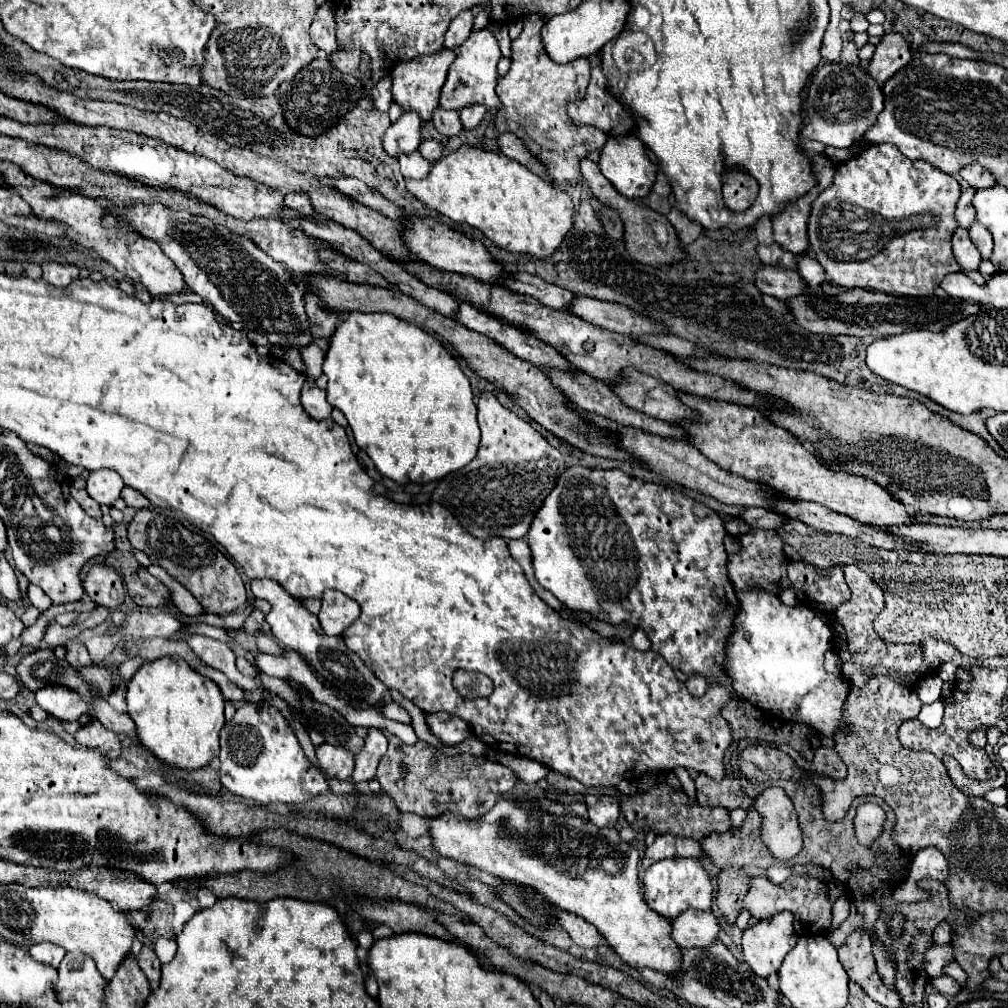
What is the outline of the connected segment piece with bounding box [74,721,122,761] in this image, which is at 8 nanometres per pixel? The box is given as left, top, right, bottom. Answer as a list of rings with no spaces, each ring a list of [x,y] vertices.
[[[90,721],[86,725],[82,725],[76,733],[74,733],[74,739],[84,745],[84,747],[92,747],[92,749],[100,749],[102,755],[108,759],[108,761],[114,761],[118,759],[120,751],[122,751],[122,745],[116,737],[114,731],[106,729],[104,725],[100,725],[98,721]]]

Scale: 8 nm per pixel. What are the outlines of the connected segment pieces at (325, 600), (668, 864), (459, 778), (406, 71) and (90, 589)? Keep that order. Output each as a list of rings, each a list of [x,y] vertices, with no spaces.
[[[332,589],[324,591],[318,619],[326,635],[330,637],[342,635],[356,621],[358,615],[360,615],[360,605],[354,599],[346,597],[340,591],[332,591]]]
[[[662,859],[652,863],[644,873],[644,899],[650,909],[662,917],[678,917],[684,909],[708,911],[712,907],[712,881],[698,859]]]
[[[398,737],[388,739],[388,751],[380,759],[376,779],[402,813],[436,817],[450,811],[468,819],[488,813],[516,783],[516,775],[508,767],[490,761],[486,755],[462,753],[460,757],[446,757],[436,753],[426,741],[406,745]]]
[[[442,49],[442,51],[432,53],[432,55],[414,57],[412,61],[396,61],[394,63],[394,75],[392,75],[394,101],[402,109],[418,111],[420,117],[424,121],[428,121],[432,117],[432,111],[438,107],[440,89],[444,85],[444,77],[446,77],[446,73],[448,73],[448,69],[450,69],[454,59],[456,59],[456,51],[454,49]]]
[[[94,563],[82,585],[84,585],[86,595],[96,605],[104,605],[110,611],[114,611],[118,605],[122,605],[122,601],[126,597],[120,575],[106,563]]]

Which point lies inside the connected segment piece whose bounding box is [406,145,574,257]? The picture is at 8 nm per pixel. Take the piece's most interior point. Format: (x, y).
(515, 209)

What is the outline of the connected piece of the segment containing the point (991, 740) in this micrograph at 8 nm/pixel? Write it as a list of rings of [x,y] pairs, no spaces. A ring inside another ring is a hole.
[[[990,727],[987,729],[987,743],[985,747],[985,751],[989,755],[989,758],[997,758],[993,752],[993,747],[998,743],[998,739],[1002,737],[1002,733],[1000,733],[1000,729],[996,729],[996,727]]]

